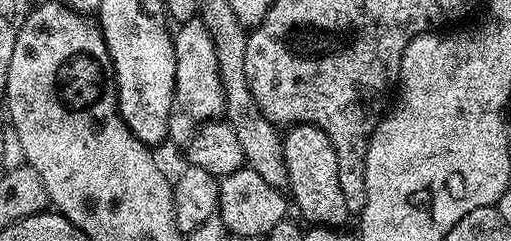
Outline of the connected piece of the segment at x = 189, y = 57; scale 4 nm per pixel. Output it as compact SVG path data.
M201 19L181 24L173 32L172 38L176 57L176 81L168 135L179 145L185 145L203 123L217 120L225 112L224 85L220 81L220 65L216 65L216 47L212 45L212 37L208 37L208 29Z

